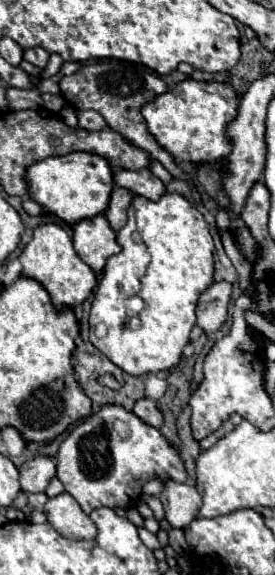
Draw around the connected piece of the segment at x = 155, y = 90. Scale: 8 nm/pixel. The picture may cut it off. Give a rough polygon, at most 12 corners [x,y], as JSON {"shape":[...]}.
{"shape":[[84,64],[60,80],[76,110],[124,138],[188,180],[148,134],[140,108],[168,84],[144,64]]}

